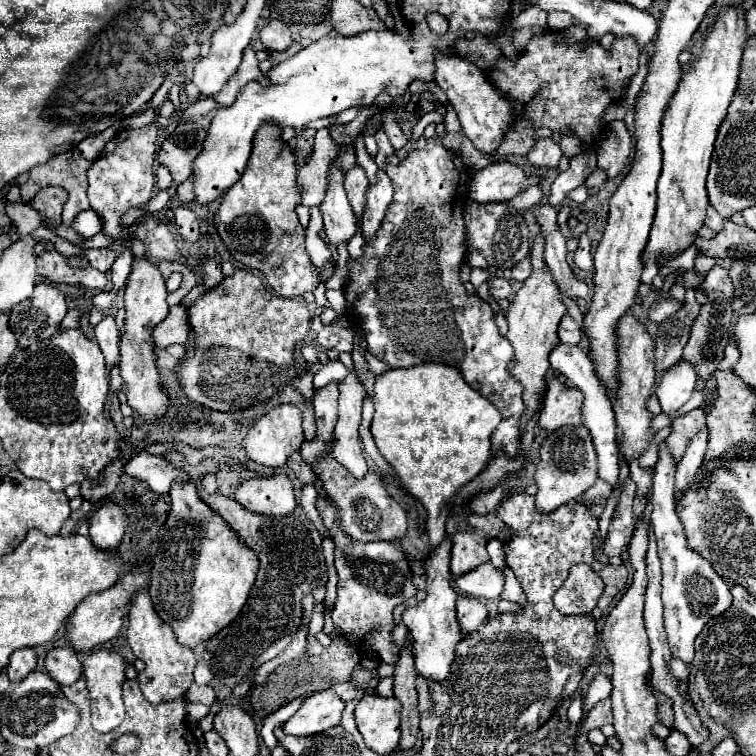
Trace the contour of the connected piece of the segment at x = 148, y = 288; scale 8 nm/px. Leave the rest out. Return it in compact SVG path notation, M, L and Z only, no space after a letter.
M133 242L131 246L133 252L133 266L131 274L125 284L125 332L121 336L121 376L123 382L127 384L127 404L139 412L143 420L157 420L167 412L167 392L161 392L161 376L155 368L155 354L153 354L153 338L151 330L165 320L169 306L167 306L167 290L165 290L165 278L159 272L159 266L153 264L145 256L145 246L143 242Z

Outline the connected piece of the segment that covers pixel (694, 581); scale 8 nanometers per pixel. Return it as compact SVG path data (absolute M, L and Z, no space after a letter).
M667 442L659 444L659 460L653 466L653 510L651 526L657 538L657 550L663 570L663 606L665 606L665 630L669 636L669 646L675 658L681 658L687 666L693 660L693 640L703 630L709 618L723 614L731 606L731 592L725 580L715 572L711 562L707 562L697 550L687 546L685 528L675 512L675 460Z

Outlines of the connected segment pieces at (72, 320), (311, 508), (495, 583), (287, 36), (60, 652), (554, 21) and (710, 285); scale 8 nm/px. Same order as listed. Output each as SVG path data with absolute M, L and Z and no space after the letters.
M70 308L61 322L61 328L80 328L80 320L83 316L84 311Z
M307 484L302 489L302 495L300 498L300 504L303 506L305 513L309 516L309 519L315 524L317 530L323 538L330 538L327 529L323 526L319 512L316 509L316 500L318 497L317 490L313 484Z
M485 562L483 566L459 576L455 580L455 586L465 592L467 596L475 596L475 598L499 598L499 594L503 592L503 584L505 584L505 576L501 570L497 570L491 562Z
M271 20L259 32L259 36L261 36L261 42L265 44L265 48L271 50L271 52L277 52L277 50L285 52L293 44L293 36L291 36L289 28L283 22L279 22L279 20Z
M59 646L47 652L45 668L61 686L69 686L77 682L83 674L83 664L79 658L79 652L71 646Z
M549 12L549 18L547 18L547 26L551 30L565 30L573 24L575 20L571 18L571 14L567 12Z
M713 266L709 270L709 274L705 276L705 280L699 284L697 290L703 292L703 294L709 294L709 292L723 292L723 294L727 294L729 292L729 296L733 296L733 284L731 284L731 278L727 274L727 268Z

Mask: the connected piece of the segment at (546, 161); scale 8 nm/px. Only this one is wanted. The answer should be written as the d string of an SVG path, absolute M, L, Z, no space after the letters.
M539 138L535 148L527 154L527 160L535 166L535 168L545 168L551 170L559 164L559 158L563 156L561 148L557 142L553 142L551 138Z

